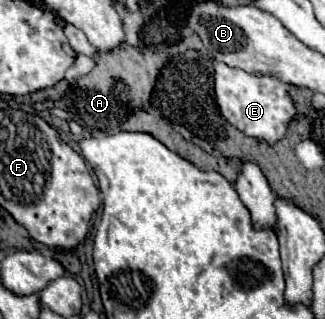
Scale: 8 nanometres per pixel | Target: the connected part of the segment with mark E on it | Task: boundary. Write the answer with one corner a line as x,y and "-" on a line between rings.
215,62
215,94
217,106
221,114
243,134
265,140
269,144
281,140
285,136
287,124
295,114
293,102
287,96
289,84
279,82
277,78
267,76
253,76
243,70
229,68
223,62

